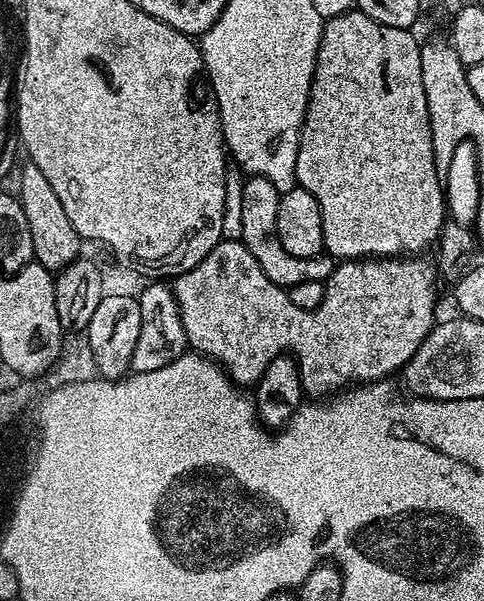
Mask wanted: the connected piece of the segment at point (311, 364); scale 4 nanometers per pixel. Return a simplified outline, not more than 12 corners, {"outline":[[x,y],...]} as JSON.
{"outline":[[217,243],[171,289],[234,383],[385,380],[435,325],[417,256],[342,261],[314,310]]}

